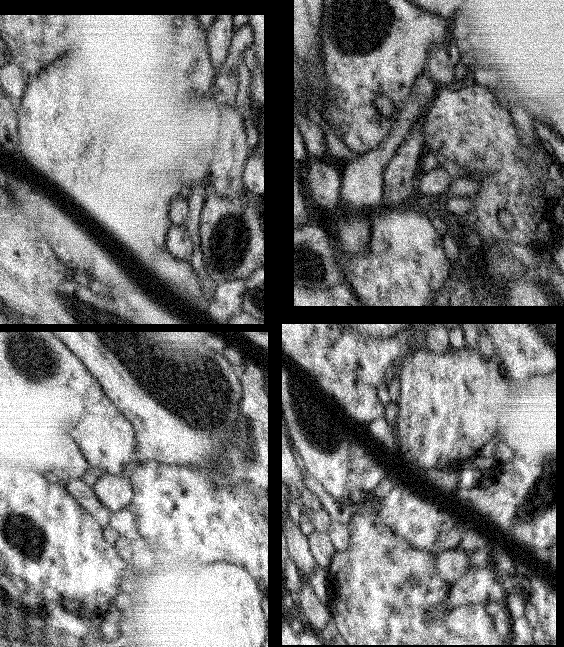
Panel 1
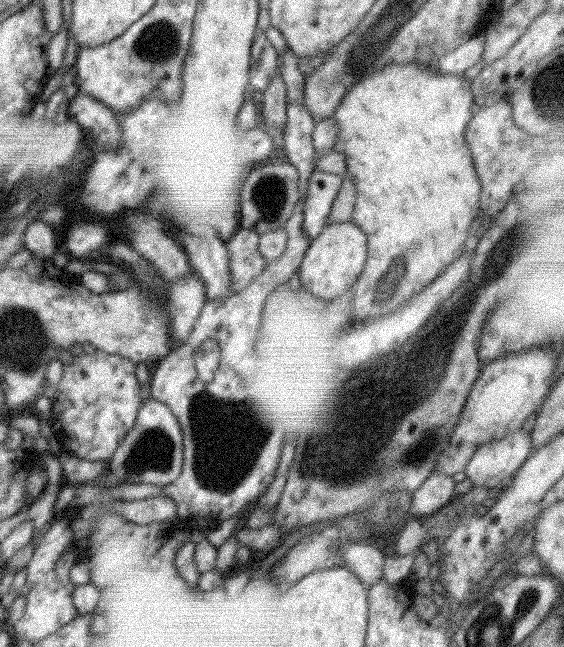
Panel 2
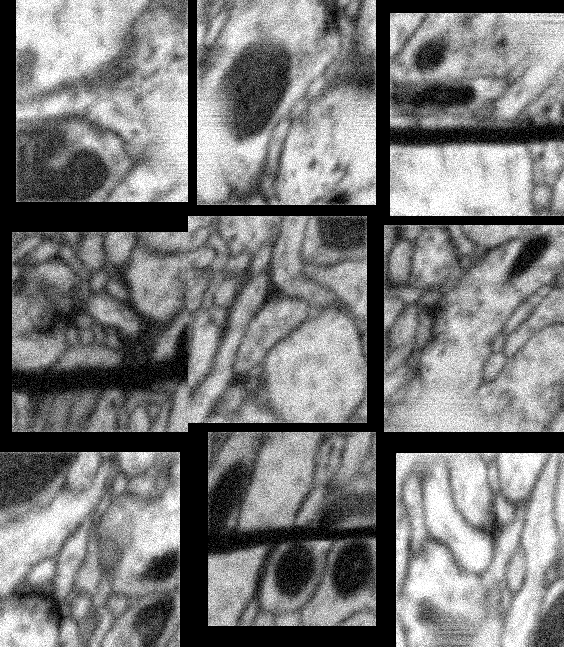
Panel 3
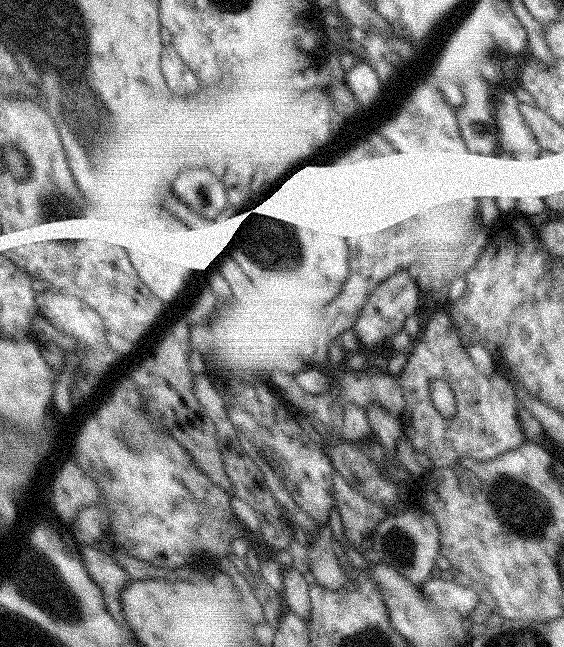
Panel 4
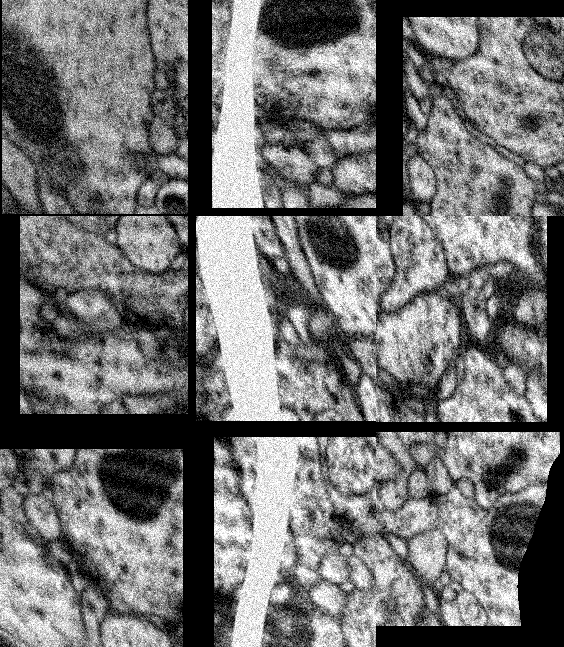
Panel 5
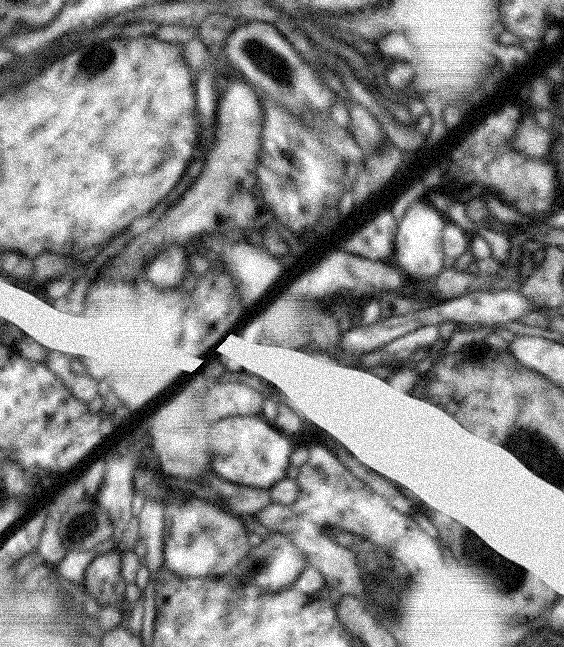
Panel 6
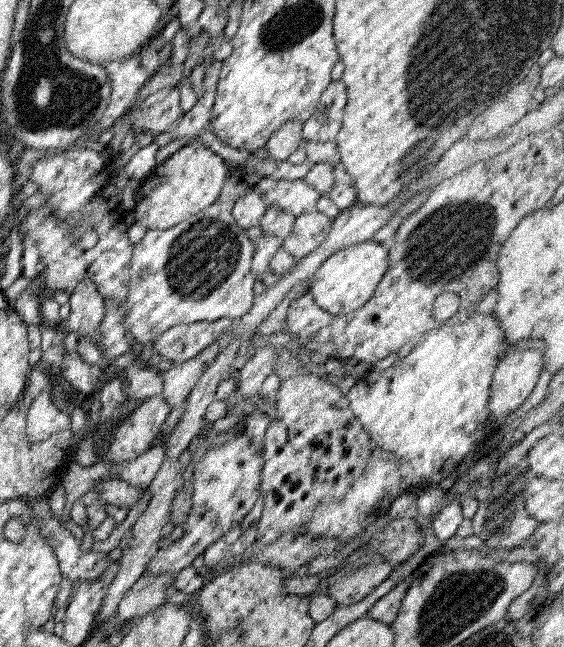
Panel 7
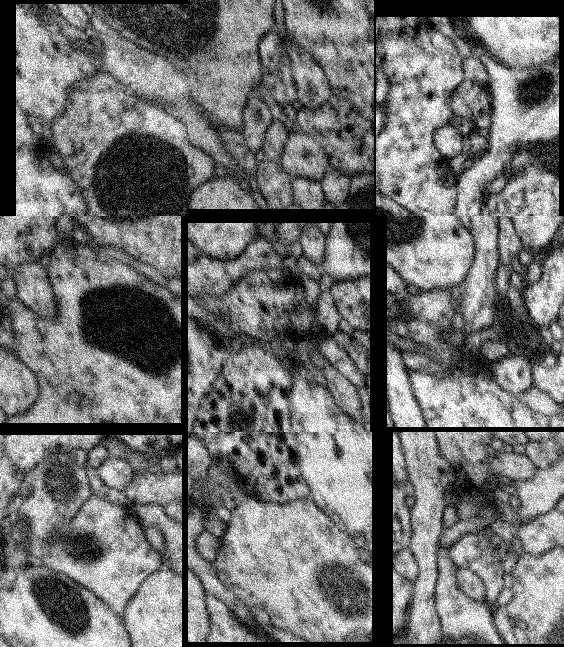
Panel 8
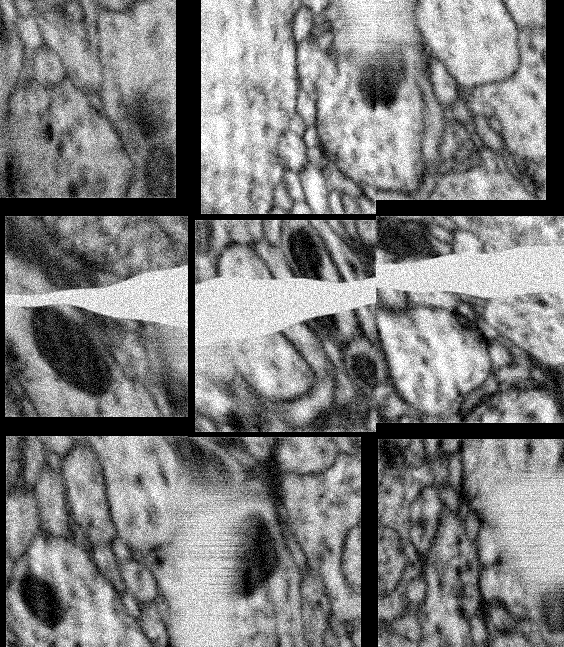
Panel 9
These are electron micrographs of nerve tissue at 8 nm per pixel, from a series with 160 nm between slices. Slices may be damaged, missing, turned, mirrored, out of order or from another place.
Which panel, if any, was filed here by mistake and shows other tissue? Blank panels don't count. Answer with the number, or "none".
6

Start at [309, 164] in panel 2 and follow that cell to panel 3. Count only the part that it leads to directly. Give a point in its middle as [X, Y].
[450, 638]

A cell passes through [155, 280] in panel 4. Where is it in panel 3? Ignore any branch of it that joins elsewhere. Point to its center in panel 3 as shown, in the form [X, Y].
[518, 459]

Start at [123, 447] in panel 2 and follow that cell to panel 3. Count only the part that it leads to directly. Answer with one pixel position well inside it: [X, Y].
[451, 367]

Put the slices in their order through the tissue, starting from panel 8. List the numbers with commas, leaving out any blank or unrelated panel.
8, 7, 4, 5, 9, 1, 2, 3

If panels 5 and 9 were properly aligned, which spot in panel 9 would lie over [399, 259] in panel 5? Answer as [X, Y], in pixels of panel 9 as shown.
[500, 356]

